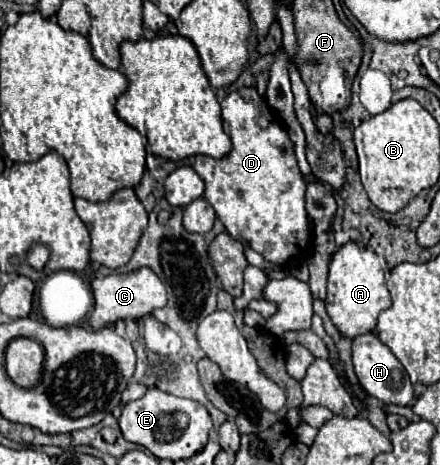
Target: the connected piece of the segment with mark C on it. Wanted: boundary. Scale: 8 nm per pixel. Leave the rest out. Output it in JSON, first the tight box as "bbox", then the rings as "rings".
{"bbox":[89,268,167,330],"rings":[[[139,268],[129,274],[111,274],[105,278],[97,278],[91,282],[91,288],[95,296],[95,310],[89,318],[93,330],[113,324],[115,320],[139,320],[141,316],[151,314],[155,308],[163,308],[167,304],[165,284],[149,268]]]}

